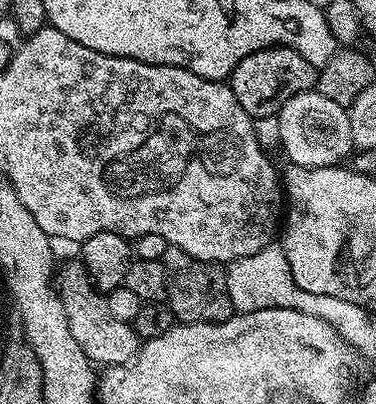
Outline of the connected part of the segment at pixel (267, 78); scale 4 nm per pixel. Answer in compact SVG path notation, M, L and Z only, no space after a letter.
M265 48L248 54L241 60L228 77L232 94L236 94L236 102L244 106L251 118L258 116L277 117L278 112L288 102L288 98L296 98L296 94L315 91L318 82L318 69L308 62L296 50L291 48Z

